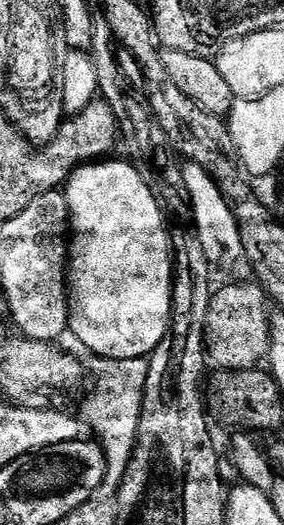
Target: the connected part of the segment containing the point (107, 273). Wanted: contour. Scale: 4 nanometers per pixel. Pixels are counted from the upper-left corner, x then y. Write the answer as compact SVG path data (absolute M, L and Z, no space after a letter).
M103 158L98 162L81 164L72 172L65 185L67 205L71 211L69 221L69 255L67 257L67 311L69 313L69 330L87 347L92 357L104 360L142 360L150 357L156 346L165 338L167 327L171 324L171 282L173 279L173 253L171 235L167 233L165 210L157 202L153 190L141 178L134 163L116 158Z

